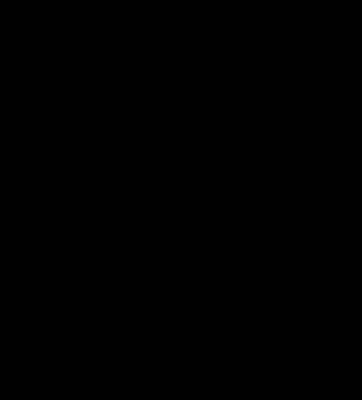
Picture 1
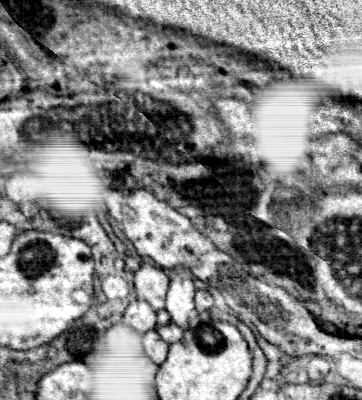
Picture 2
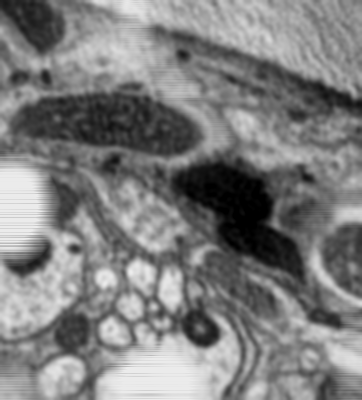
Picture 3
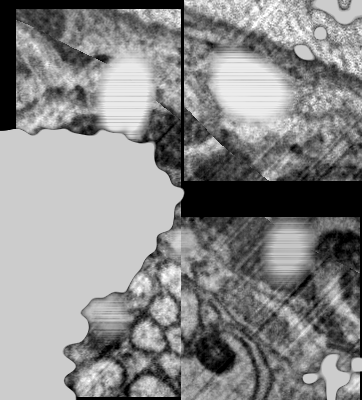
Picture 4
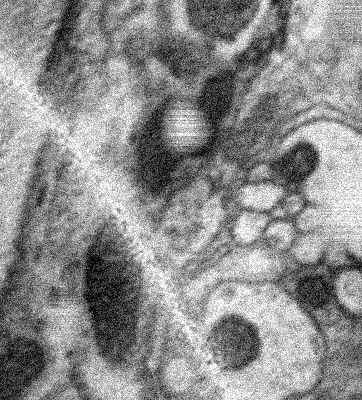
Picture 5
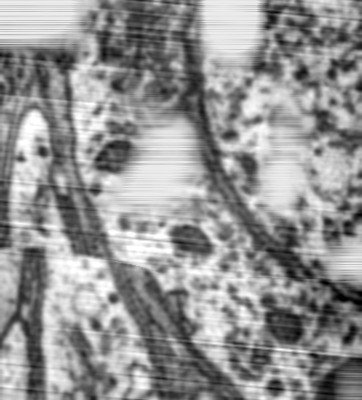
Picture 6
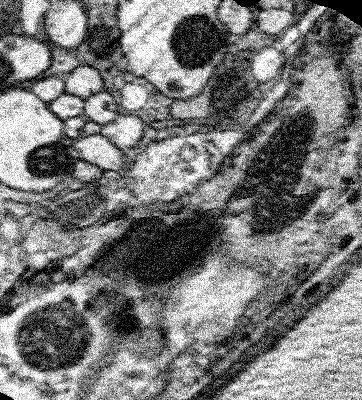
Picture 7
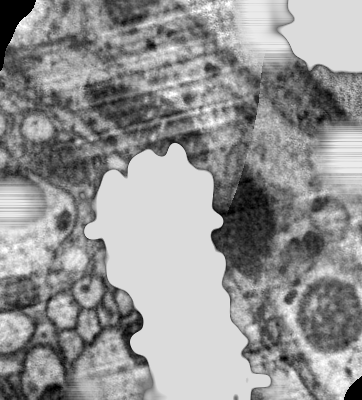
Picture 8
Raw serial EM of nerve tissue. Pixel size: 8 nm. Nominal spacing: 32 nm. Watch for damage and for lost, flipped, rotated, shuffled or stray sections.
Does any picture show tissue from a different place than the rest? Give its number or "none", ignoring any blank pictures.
6

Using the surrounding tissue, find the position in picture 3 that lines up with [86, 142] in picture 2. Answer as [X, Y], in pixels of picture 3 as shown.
[75, 134]

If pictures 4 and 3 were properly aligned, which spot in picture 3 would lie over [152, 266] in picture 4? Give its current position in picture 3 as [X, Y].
[117, 260]

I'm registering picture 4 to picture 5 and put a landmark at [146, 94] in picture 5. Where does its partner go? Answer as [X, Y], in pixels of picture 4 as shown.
[265, 150]

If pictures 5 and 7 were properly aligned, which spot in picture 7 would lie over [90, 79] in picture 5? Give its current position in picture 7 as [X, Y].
[207, 339]

